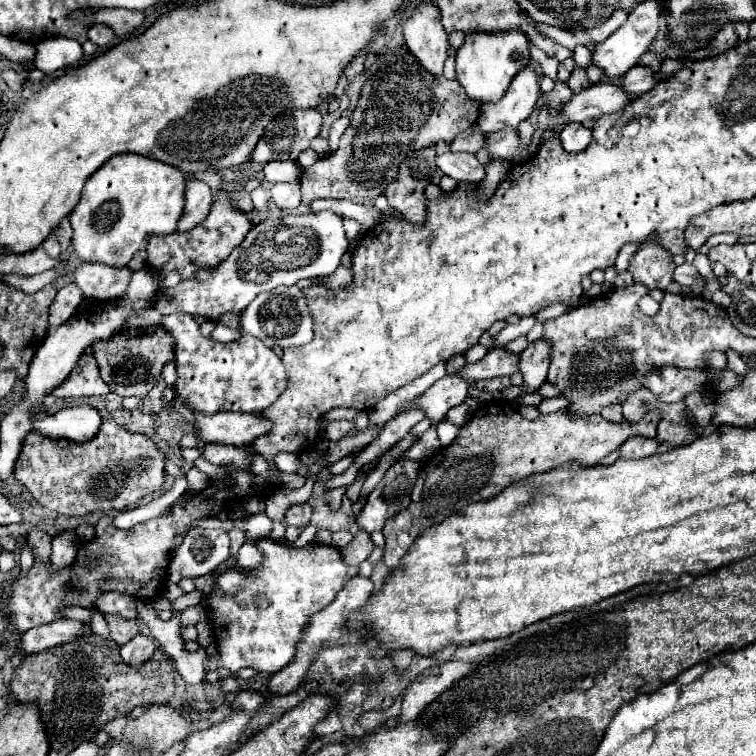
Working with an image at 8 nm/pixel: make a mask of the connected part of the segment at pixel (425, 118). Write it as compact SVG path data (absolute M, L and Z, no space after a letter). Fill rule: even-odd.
M402 44L396 50L390 50L378 70L368 78L368 82L362 86L360 100L350 116L350 126L340 138L340 148L326 158L320 158L314 166L304 170L302 174L302 202L310 204L316 198L330 198L330 200L350 200L354 204L372 206L378 198L378 186L380 190L396 176L398 164L408 156L408 150L434 146L438 142L452 142L456 134L468 130L478 114L480 114L480 102L468 100L470 106L464 106L464 88L460 88L458 80L448 80L444 76L432 76L426 68L420 66L420 62L408 52L408 48ZM310 186L332 186L332 190L310 190Z

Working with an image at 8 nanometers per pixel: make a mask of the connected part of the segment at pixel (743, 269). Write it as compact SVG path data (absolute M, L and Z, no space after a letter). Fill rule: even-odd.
M720 244L720 246L716 246L716 248L710 250L708 258L710 258L712 262L724 264L724 268L728 270L728 274L732 274L734 278L738 278L738 280L748 280L750 262L748 262L748 258L746 258L746 252L744 252L744 246L742 246L742 244L736 244L736 246Z

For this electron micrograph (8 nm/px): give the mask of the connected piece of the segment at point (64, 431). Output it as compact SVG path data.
M94 406L62 408L52 416L34 422L34 432L48 438L66 438L72 442L88 442L100 430L102 416Z

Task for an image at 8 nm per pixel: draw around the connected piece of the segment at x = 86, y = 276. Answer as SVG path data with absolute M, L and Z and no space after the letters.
M80 264L75 270L75 283L84 298L116 300L124 294L132 272L128 268L108 268L104 264Z

